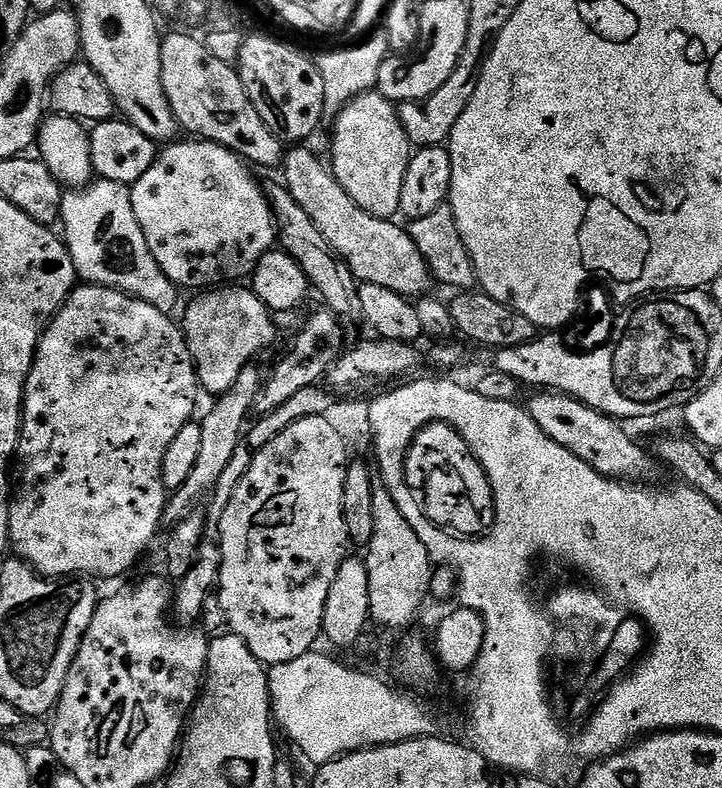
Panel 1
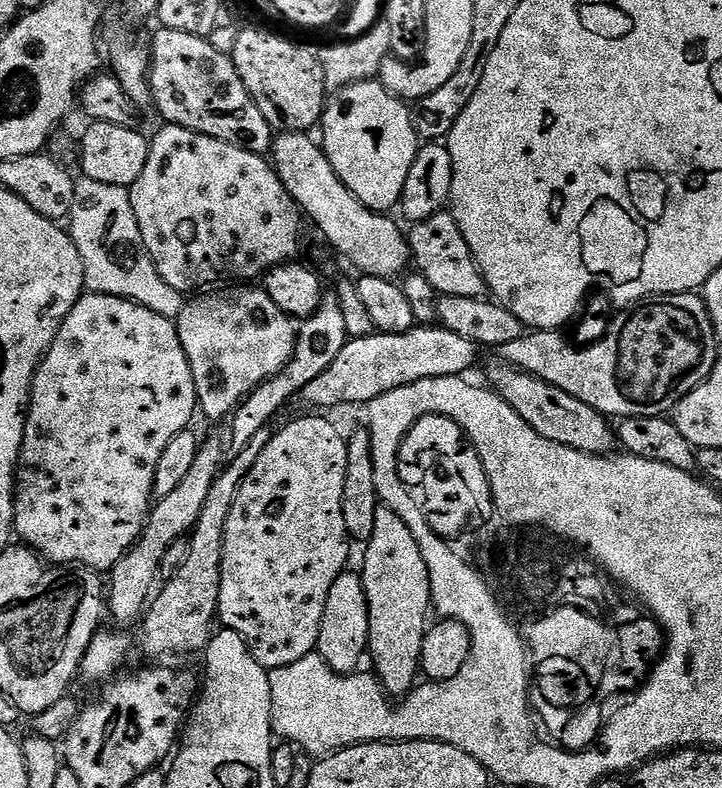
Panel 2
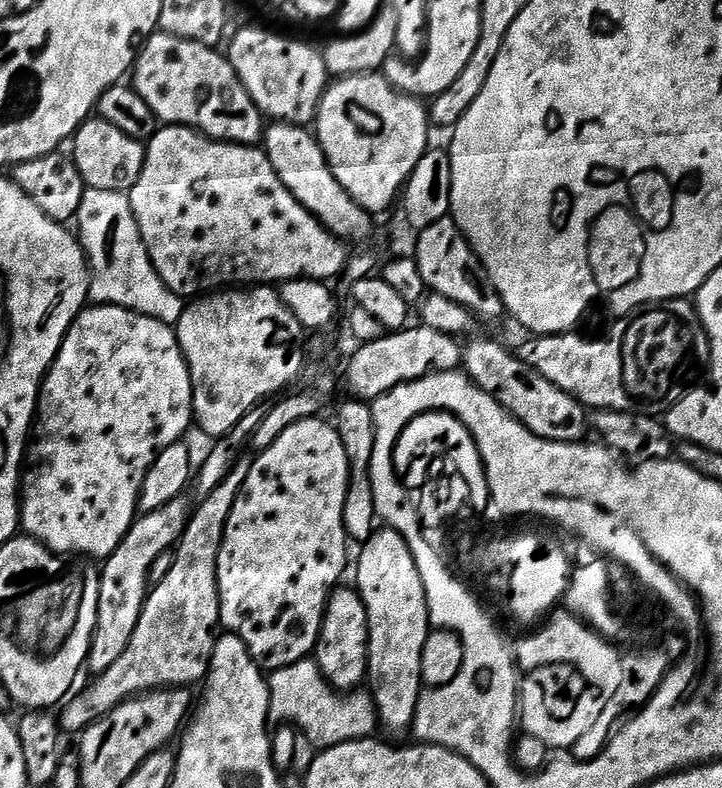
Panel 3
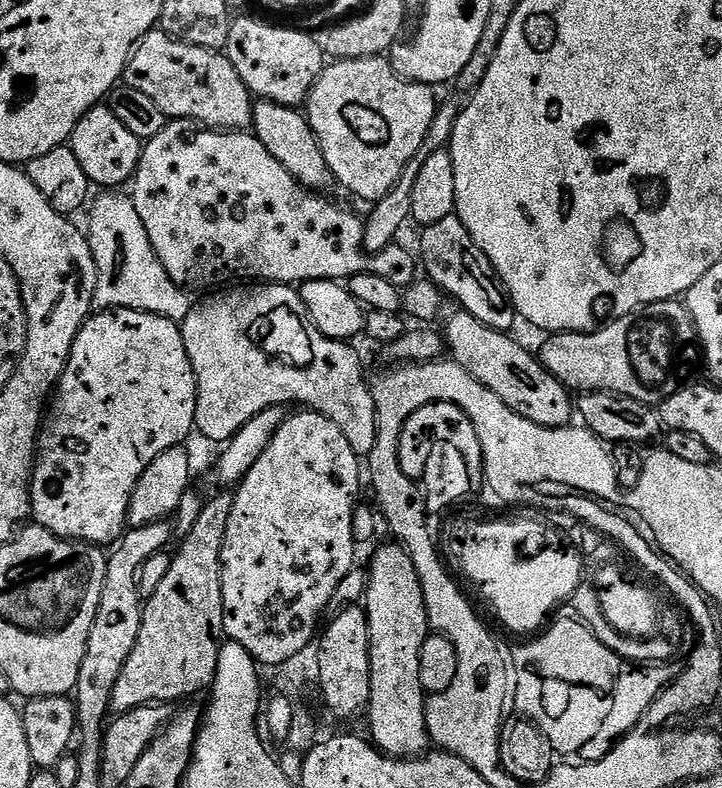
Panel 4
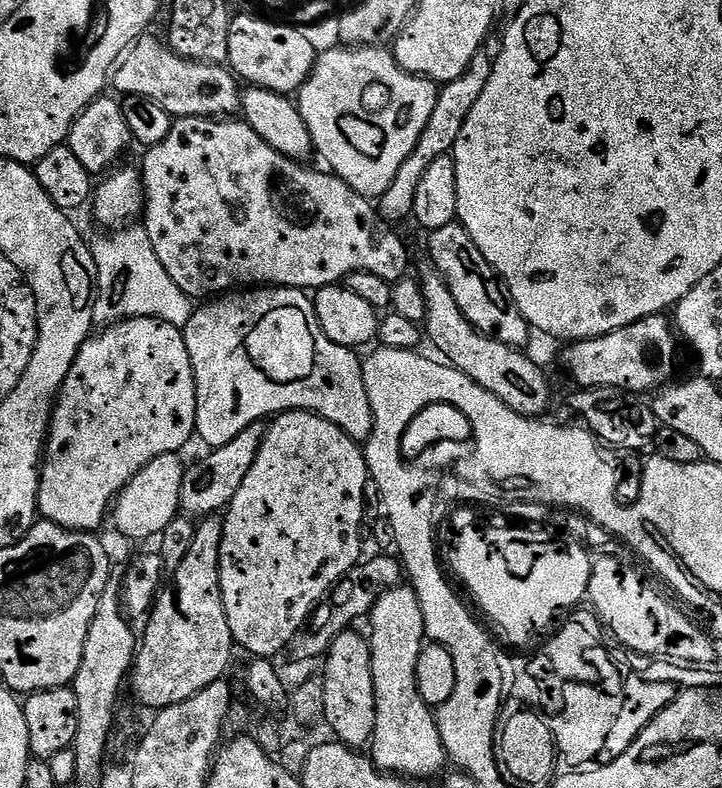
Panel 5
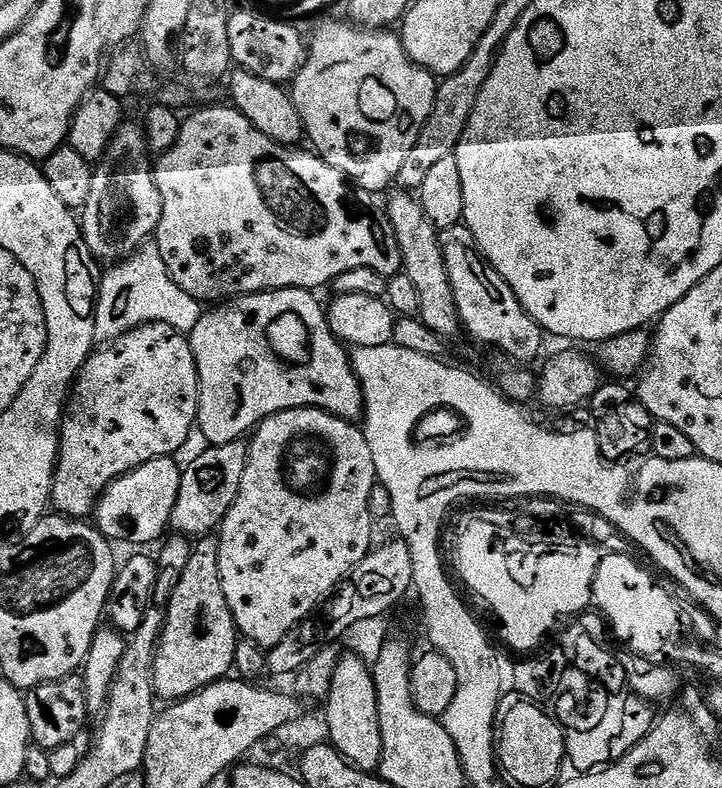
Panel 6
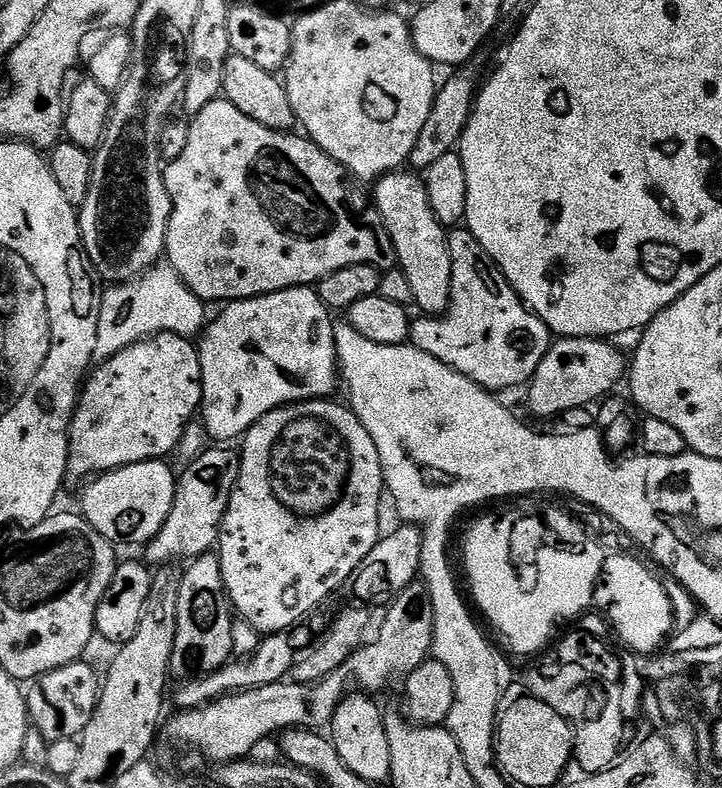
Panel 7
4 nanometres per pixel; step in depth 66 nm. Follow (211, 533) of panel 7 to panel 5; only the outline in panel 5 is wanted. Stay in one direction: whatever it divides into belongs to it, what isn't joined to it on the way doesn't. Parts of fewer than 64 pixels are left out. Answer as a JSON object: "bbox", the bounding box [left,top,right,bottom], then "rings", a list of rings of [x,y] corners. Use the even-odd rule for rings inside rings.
{"bbox":[181,423,266,518],"rings":[[[263,423],[251,424],[234,442],[226,442],[226,446],[211,449],[197,464],[189,463],[184,470],[181,509],[193,518],[203,518],[220,514],[232,503],[234,494],[238,494],[238,486],[242,486],[242,478],[250,474],[250,466],[254,466],[254,458],[264,441],[266,428]]]}

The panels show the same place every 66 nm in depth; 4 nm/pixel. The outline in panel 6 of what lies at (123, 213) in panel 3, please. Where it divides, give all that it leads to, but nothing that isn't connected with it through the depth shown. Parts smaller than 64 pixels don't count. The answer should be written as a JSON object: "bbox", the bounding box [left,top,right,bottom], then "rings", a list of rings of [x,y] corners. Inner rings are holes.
{"bbox":[96,242,202,342],"rings":[[[148,242],[132,253],[127,260],[111,265],[108,273],[98,280],[96,302],[96,338],[100,342],[117,340],[122,334],[143,324],[165,324],[174,330],[187,333],[202,315],[201,301],[194,299],[166,270],[162,254],[155,243]]]}

